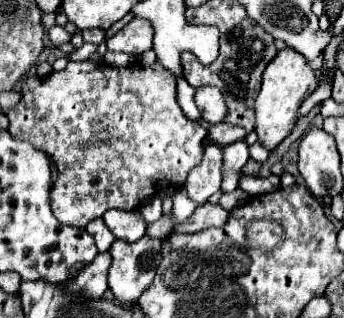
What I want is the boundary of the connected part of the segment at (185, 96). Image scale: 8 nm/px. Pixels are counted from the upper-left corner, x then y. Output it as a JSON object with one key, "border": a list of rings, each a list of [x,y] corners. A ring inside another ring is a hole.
{"border":[[[177,79],[177,89],[179,89],[179,91],[177,91],[177,93],[179,93],[179,105],[181,105],[181,109],[185,111],[185,115],[187,115],[189,119],[199,121],[199,119],[201,119],[201,109],[199,109],[197,103],[195,103],[195,89],[189,87],[185,79]]]}

